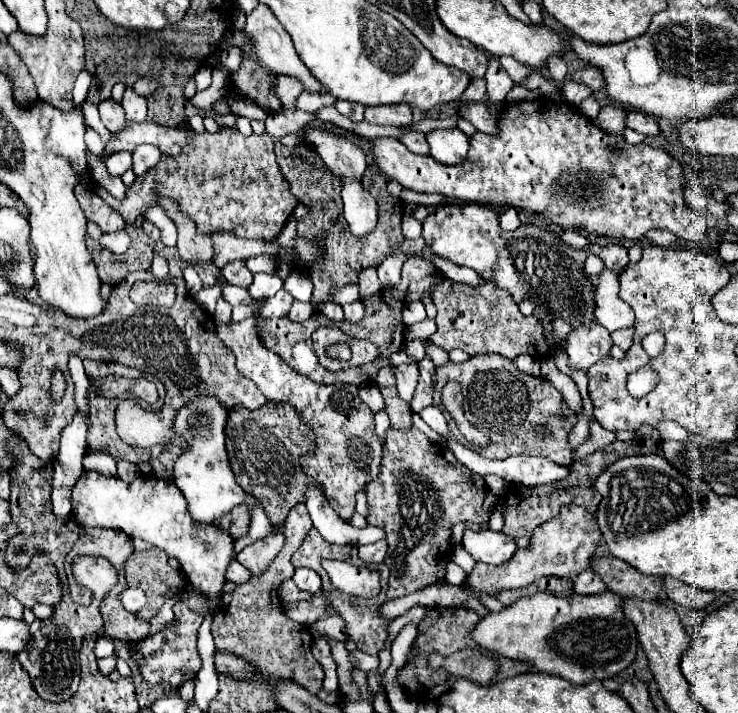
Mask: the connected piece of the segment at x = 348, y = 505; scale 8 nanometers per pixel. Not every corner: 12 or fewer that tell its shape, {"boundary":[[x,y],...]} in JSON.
{"boundary":[[252,316],[218,324],[238,372],[314,434],[302,470],[350,522],[380,474],[374,414],[262,346]]}

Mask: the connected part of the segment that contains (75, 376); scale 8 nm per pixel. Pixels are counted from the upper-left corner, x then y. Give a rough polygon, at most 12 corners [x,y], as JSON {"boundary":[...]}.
{"boundary":[[72,354],[76,414],[62,430],[52,504],[58,516],[72,510],[70,496],[84,472],[90,408],[82,358]]}

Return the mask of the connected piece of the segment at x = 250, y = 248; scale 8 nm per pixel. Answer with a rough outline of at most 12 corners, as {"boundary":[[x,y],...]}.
{"boundary":[[212,234],[222,268],[232,260],[274,254],[278,242],[242,240],[234,234]]}

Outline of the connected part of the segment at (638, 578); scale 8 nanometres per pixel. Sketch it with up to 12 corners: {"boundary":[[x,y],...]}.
{"boundary":[[592,558],[590,570],[620,596],[658,600],[660,576],[620,558]]}

